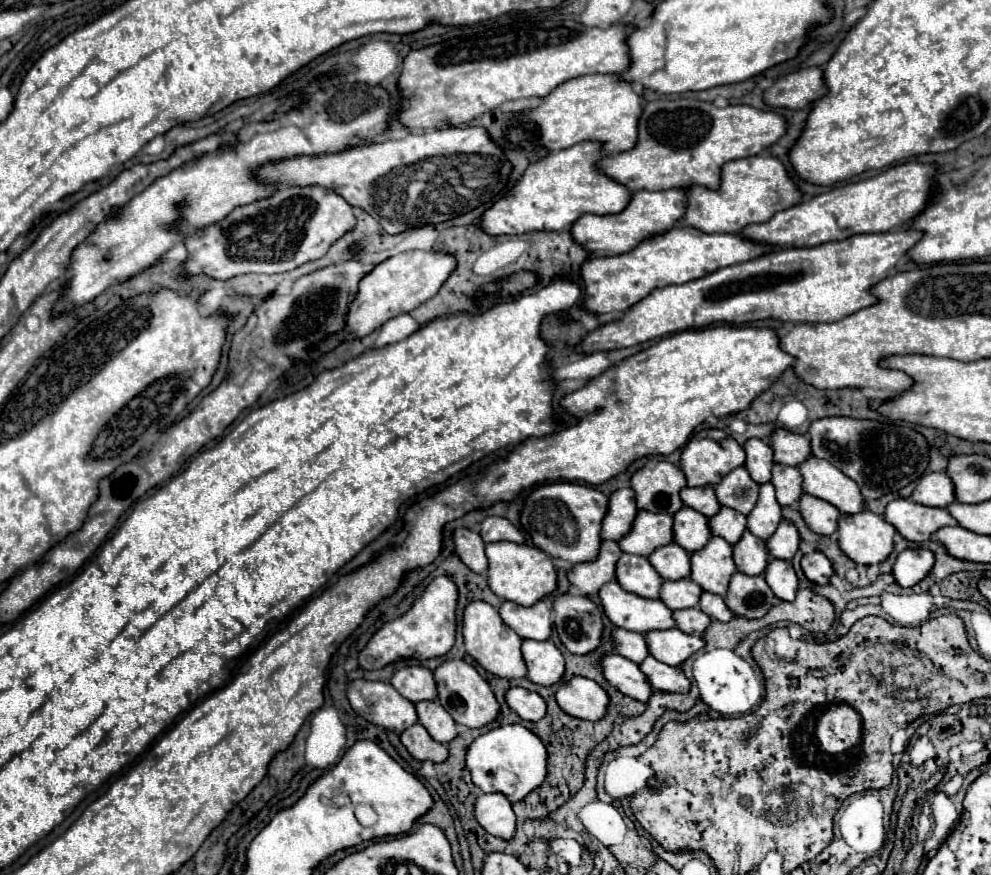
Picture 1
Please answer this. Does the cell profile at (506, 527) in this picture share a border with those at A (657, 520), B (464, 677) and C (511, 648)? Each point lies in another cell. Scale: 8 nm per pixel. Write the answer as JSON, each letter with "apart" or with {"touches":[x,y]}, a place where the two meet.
{"A":"apart","B":"apart","C":"apart"}

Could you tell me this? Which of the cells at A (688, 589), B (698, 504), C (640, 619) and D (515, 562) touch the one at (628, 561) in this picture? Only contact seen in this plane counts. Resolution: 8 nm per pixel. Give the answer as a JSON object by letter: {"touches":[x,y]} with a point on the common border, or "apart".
{"A":{"touches":[660,589]},"B":"apart","C":{"touches":[634,593]},"D":"apart"}

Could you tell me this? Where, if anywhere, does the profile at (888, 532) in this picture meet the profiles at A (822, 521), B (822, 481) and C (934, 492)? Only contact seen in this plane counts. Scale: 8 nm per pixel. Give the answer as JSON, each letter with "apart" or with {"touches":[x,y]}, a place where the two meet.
{"A":{"touches":[837,523]},"B":{"touches":[854,513]},"C":"apart"}

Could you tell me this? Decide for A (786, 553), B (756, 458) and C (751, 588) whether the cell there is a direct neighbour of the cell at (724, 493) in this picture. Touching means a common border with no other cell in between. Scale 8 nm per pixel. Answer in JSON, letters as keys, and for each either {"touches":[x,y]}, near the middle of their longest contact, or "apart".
{"A":"apart","B":{"touches":[750,475]},"C":"apart"}

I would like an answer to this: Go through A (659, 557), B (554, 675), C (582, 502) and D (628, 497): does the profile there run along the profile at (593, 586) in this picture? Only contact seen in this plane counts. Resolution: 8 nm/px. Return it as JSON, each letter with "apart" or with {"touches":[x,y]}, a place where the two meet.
{"A":"apart","B":"apart","C":{"touches":[594,559]},"D":{"touches":[610,539]}}

